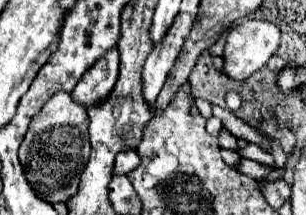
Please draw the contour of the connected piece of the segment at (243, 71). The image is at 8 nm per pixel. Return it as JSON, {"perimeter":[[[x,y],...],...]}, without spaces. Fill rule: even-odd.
{"perimeter":[[[248,19],[232,27],[222,55],[222,73],[234,81],[248,79],[276,53],[278,41],[280,29],[270,21]]]}

